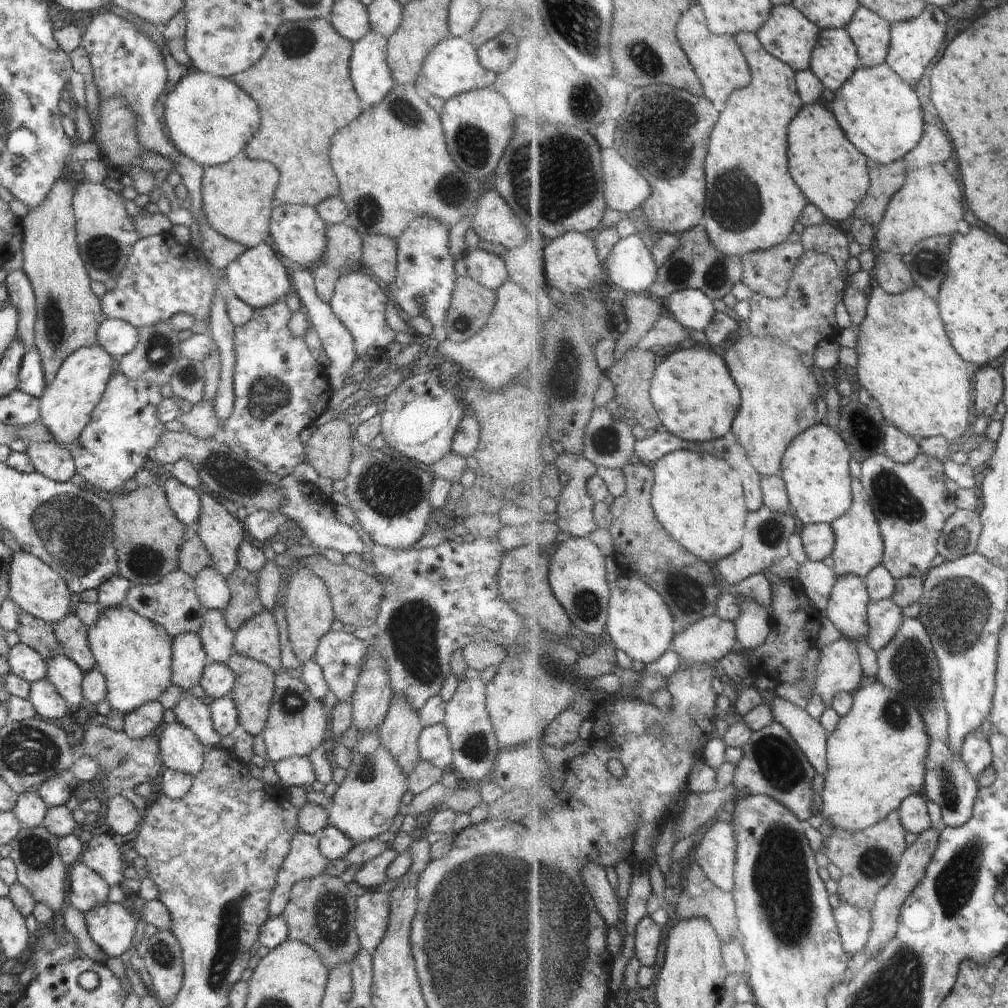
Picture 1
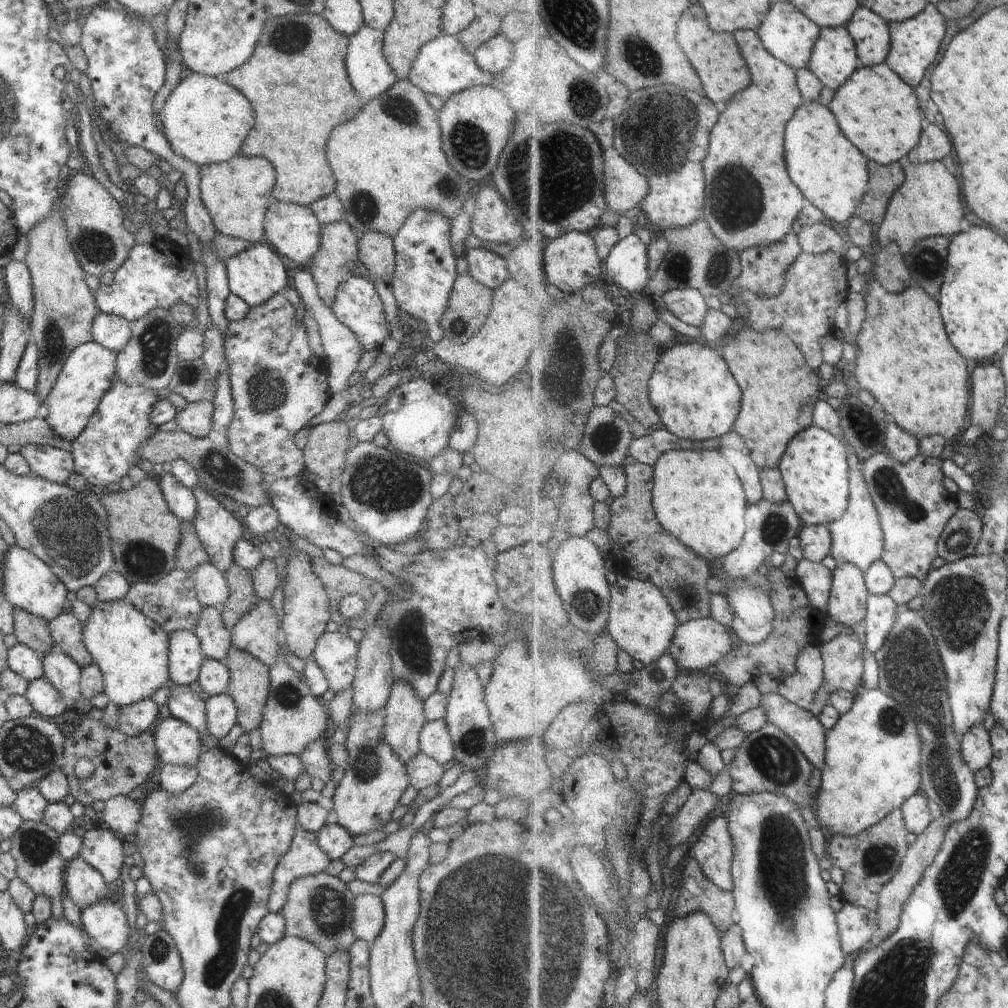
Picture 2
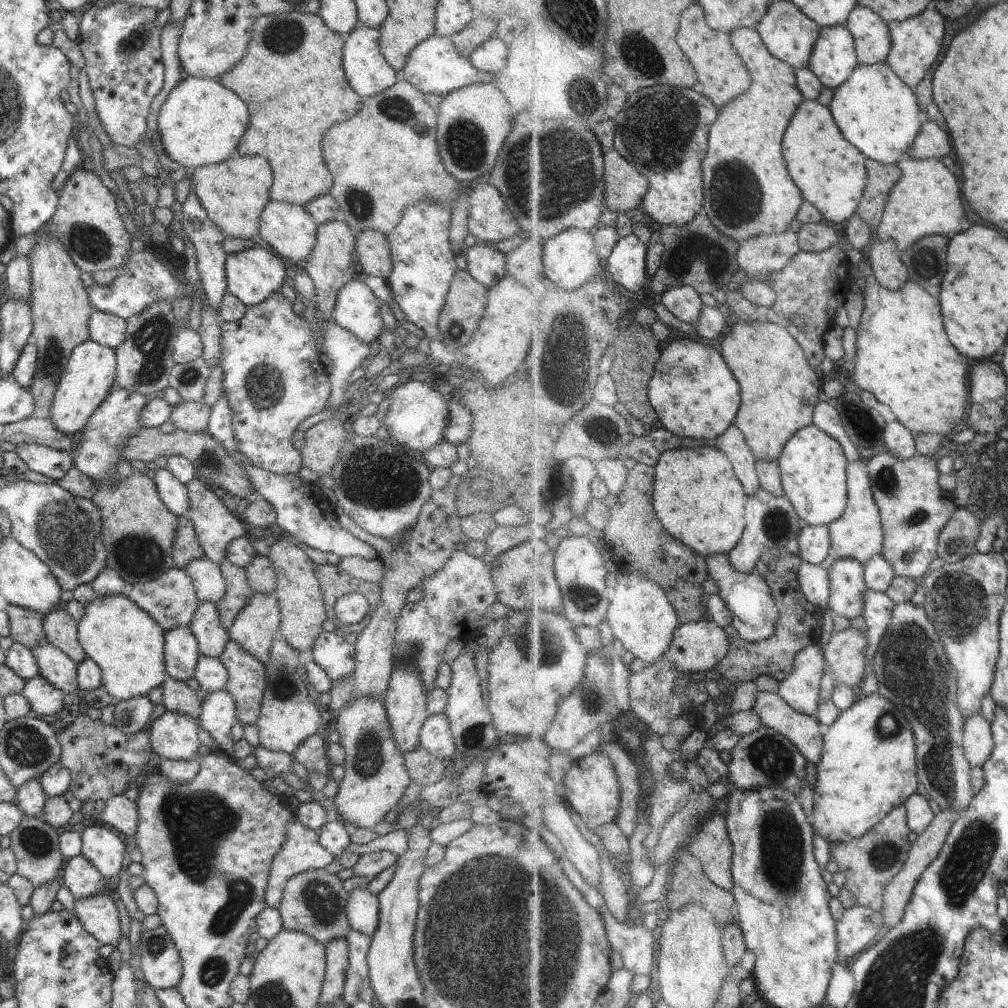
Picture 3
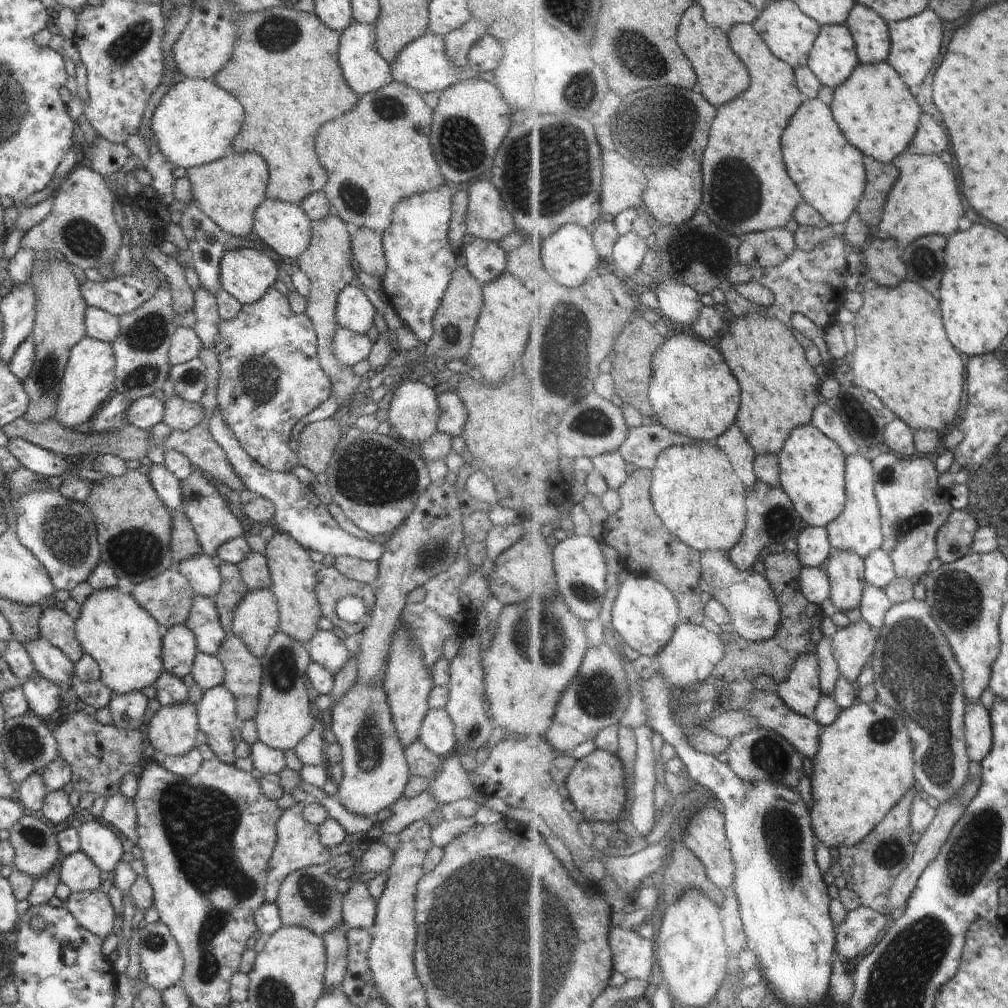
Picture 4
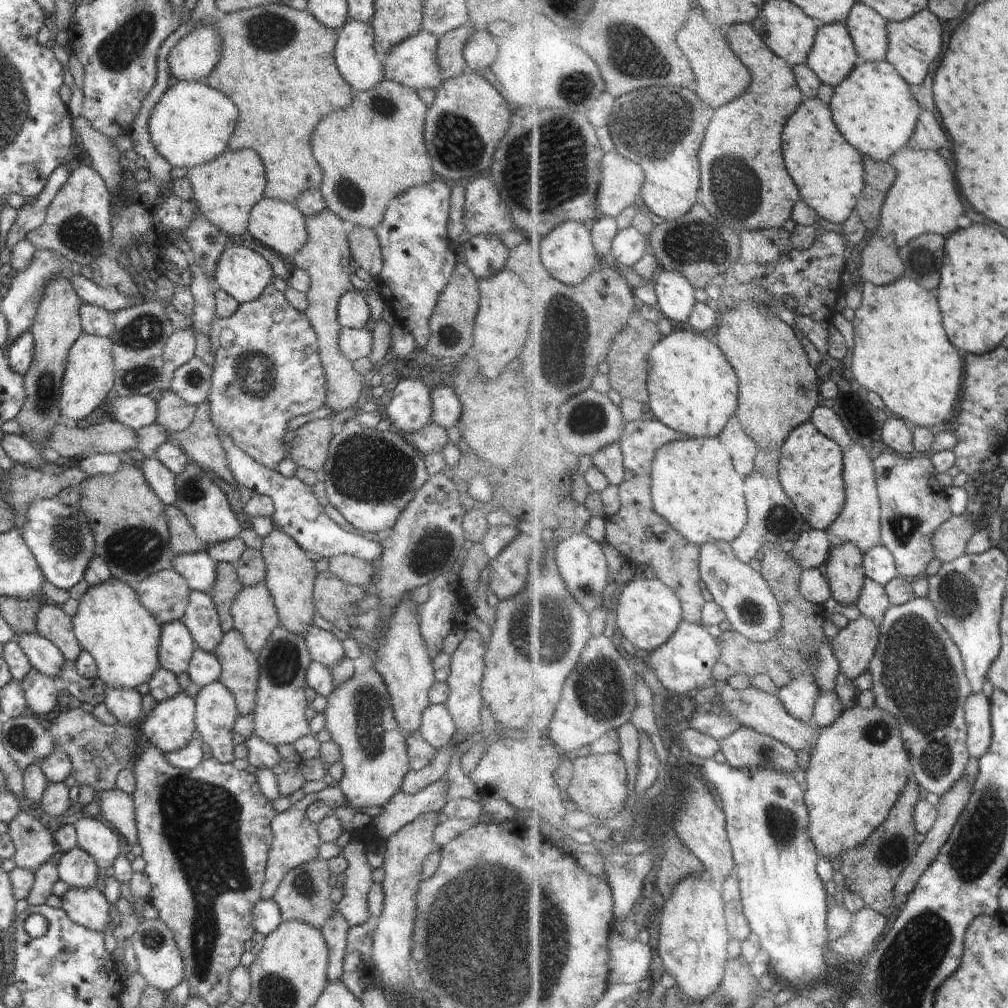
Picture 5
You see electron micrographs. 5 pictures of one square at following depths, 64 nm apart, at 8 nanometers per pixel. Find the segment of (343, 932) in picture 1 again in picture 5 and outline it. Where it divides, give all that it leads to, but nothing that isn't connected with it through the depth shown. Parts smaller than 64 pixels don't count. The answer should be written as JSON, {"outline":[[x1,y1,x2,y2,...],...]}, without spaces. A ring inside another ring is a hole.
{"outline":[[316,858,312,862,300,864,300,866,289,870,272,896,272,900,280,909,282,920,300,920,300,922,306,922,314,928,321,929,324,922,328,920,328,916,337,912,337,904,334,904,330,898,330,894,332,894,330,876,328,863,322,858]]}

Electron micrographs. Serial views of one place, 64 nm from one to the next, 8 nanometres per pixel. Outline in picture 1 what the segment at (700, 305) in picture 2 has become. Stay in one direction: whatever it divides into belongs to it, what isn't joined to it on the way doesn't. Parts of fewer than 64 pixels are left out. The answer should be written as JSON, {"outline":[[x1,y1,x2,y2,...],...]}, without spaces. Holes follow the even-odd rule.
{"outline":[[700,289,676,291,668,298,666,306,687,329,702,332,708,330,718,313,712,299]]}

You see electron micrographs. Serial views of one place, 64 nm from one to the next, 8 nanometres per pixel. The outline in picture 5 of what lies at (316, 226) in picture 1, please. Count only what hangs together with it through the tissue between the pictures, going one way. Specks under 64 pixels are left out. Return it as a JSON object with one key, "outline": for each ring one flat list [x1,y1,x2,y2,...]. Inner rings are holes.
{"outline":[[262,196,250,210,246,232,282,256,294,256,308,240,305,222,295,204]]}

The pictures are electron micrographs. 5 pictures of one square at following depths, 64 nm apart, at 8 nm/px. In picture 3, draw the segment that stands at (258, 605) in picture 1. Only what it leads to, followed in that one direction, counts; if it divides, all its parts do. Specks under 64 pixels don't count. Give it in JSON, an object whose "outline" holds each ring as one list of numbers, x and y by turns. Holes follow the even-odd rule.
{"outline":[[224,561,219,567,226,581,226,594,215,605,222,626,229,631,240,608,244,608,248,598,252,598,255,592,248,584,248,578,246,578,243,568,228,561]]}

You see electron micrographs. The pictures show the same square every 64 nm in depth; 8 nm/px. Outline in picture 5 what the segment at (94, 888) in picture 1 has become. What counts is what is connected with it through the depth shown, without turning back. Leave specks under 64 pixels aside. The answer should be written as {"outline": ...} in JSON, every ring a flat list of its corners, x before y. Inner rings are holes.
{"outline":[[80,847,72,848,68,852,57,856,57,871,59,879,69,888,97,887,100,878,94,858]]}

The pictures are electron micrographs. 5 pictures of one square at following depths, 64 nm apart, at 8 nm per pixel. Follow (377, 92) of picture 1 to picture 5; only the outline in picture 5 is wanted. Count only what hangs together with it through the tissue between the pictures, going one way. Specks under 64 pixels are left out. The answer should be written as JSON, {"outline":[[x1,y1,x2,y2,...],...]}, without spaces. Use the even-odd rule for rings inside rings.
{"outline":[[346,20,346,24,335,30,336,46,334,46,334,58,336,66,344,80,353,88,354,92,368,91,380,84,384,78,384,66,376,58,374,50,374,30,370,23]]}

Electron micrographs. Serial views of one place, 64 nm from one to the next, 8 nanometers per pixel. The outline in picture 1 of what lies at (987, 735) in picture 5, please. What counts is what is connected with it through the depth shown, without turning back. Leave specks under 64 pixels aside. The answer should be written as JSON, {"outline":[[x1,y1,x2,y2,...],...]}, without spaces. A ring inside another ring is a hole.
{"outline":[[982,728,966,738,963,748,963,758,970,768,970,772,979,780,989,766,993,765,994,752,990,736,985,736]]}

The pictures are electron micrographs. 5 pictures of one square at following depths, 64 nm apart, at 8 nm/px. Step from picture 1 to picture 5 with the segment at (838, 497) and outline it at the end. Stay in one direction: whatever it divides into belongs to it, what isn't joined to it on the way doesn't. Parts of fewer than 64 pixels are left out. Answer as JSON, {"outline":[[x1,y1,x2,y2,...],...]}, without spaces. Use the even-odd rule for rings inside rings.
{"outline":[[811,420,795,428,783,446,780,474,788,496,807,520,809,527,830,531,847,506,846,450,822,434]]}

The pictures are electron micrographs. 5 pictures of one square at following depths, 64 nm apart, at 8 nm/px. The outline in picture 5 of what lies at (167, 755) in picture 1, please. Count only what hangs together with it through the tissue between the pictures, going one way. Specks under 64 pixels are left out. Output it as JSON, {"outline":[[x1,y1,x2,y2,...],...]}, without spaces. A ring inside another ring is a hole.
{"outline":[[184,691,156,702,142,726,149,742,164,755,188,746,194,730,195,699]]}

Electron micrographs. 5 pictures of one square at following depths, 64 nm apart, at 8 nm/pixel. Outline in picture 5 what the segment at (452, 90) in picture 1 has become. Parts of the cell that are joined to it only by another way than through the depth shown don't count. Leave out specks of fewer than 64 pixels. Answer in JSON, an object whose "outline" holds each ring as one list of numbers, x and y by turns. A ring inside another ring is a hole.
{"outline":[[420,31,406,40,400,40,400,44,392,46,386,54,376,54,376,58,384,66,385,80,413,88,415,91,438,88,445,80,440,78,441,70,436,58,437,38,429,32]]}

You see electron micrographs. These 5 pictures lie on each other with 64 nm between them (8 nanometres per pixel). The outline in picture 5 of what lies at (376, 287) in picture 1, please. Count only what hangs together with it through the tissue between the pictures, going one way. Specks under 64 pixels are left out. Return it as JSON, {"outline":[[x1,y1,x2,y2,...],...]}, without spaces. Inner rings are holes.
{"outline":[[358,291,345,292,337,302,338,322,344,328,365,328,370,306]]}

